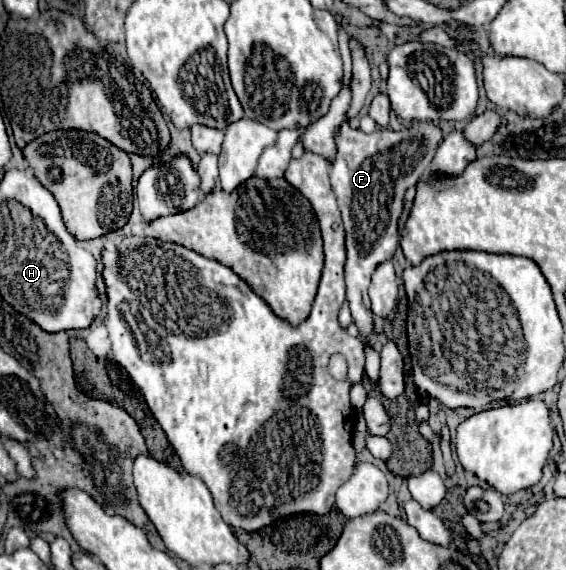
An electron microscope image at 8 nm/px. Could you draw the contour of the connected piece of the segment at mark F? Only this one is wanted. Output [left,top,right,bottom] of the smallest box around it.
[330,122,442,342]

